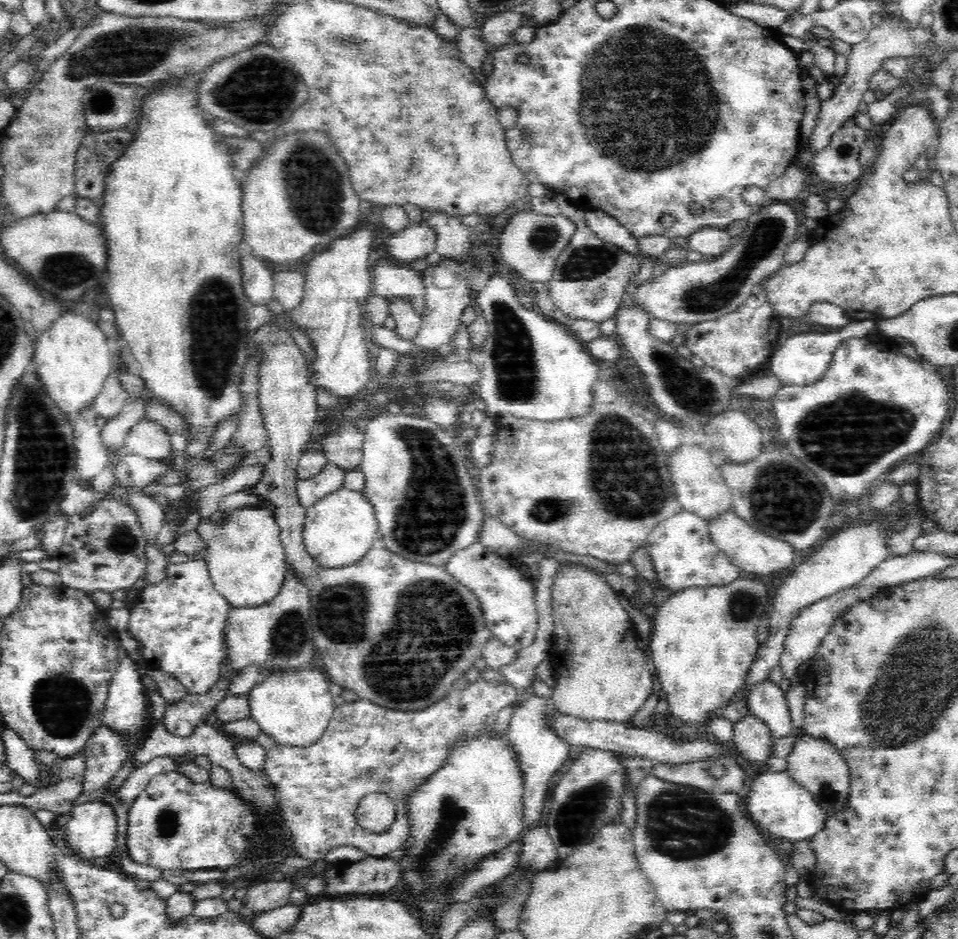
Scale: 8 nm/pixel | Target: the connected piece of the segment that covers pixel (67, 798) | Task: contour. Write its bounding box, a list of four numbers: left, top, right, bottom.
[4,777,84,815]

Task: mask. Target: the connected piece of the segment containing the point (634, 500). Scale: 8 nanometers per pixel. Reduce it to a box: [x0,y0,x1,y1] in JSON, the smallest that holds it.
[476,399,683,565]

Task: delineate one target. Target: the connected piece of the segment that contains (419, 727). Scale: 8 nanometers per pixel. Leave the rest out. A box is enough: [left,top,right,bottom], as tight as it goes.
[264,677,523,860]

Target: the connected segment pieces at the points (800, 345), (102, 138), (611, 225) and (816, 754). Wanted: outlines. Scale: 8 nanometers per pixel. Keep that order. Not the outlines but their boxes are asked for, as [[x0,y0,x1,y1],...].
[[767,320,876,386],[75,129,134,201],[584,209,638,255],[786,736,850,818]]

